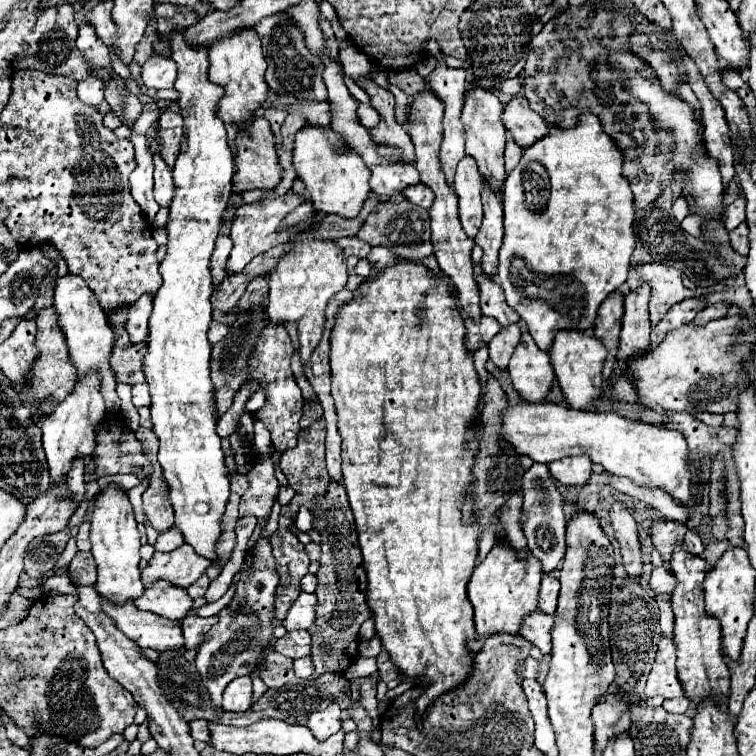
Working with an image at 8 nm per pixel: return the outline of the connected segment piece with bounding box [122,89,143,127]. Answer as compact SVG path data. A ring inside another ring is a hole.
M125 89L125 95L127 95L127 103L123 110L123 124L127 125L127 127L133 127L133 123L135 123L135 119L138 119L142 110L143 105L133 93L129 93L127 89Z

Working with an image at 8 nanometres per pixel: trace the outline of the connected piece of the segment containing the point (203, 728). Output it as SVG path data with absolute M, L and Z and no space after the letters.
M195 719L195 721L191 721L189 723L191 725L191 733L193 733L193 739L199 739L199 741L205 741L205 743L209 743L209 729L207 729L207 721L203 721L203 719Z

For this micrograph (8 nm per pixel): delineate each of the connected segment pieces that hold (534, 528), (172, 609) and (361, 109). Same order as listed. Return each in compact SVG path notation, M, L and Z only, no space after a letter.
M535 463L525 475L523 475L523 513L527 517L525 521L525 537L529 541L529 551L541 561L543 575L549 575L559 569L561 559L565 557L565 515L563 515L563 497L559 489L555 487L555 481L549 473L547 465Z
M167 581L153 583L143 597L135 599L133 605L141 611L151 611L167 619L185 619L193 609L193 599L181 587L173 587Z
M359 105L359 107L357 107L357 117L359 117L359 121L361 121L367 129L373 129L373 127L379 123L379 115L377 115L377 111L375 111L371 105Z

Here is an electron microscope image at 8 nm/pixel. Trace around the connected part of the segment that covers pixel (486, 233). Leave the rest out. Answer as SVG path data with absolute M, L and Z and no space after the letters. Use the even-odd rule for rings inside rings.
M483 183L483 225L475 237L475 243L483 249L481 273L493 277L499 265L499 249L503 245L503 209L501 195L493 193L487 183Z

